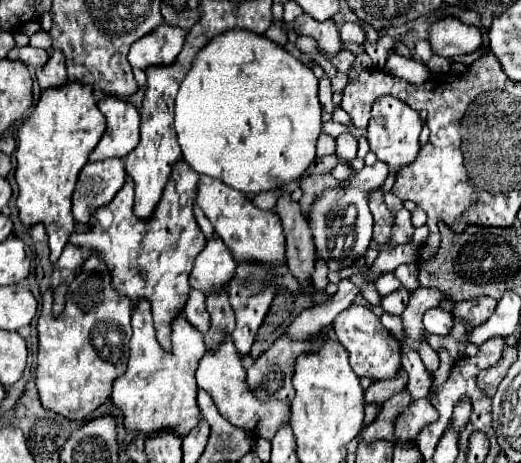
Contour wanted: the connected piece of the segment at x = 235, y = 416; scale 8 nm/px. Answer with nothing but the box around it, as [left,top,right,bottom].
[198,337,290,441]

